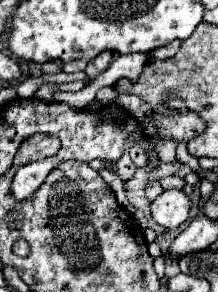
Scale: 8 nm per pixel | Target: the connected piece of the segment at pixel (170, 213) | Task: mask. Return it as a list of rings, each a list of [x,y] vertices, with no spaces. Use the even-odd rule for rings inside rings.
[[[177,188],[163,190],[163,194],[151,200],[151,216],[163,228],[177,228],[179,224],[183,224],[187,220],[189,208],[191,208],[189,198],[185,196],[183,190]]]

